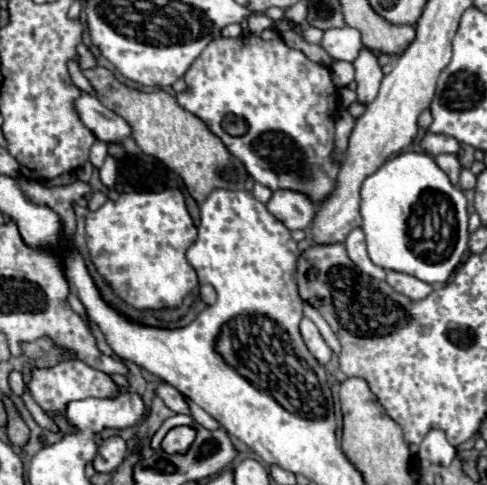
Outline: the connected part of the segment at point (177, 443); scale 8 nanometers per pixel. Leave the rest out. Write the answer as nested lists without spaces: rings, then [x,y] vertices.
[[[176,426],[168,430],[162,440],[162,450],[166,454],[186,454],[196,438],[196,428],[192,426]]]

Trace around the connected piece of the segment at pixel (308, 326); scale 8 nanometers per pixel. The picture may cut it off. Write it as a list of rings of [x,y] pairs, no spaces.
[[[304,316],[302,322],[300,322],[300,332],[302,332],[302,338],[304,338],[308,350],[312,352],[312,356],[314,356],[322,366],[328,364],[330,358],[332,358],[332,350],[326,346],[326,342],[324,342],[324,338],[320,336],[316,324],[314,324],[310,318]]]

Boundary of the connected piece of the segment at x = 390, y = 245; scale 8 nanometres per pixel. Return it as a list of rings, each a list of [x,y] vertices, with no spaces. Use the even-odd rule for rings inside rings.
[[[402,152],[386,160],[372,176],[364,180],[360,198],[362,230],[366,234],[368,256],[372,256],[374,264],[382,266],[384,270],[412,274],[428,284],[448,282],[468,248],[468,210],[462,190],[448,180],[432,156],[424,152]]]

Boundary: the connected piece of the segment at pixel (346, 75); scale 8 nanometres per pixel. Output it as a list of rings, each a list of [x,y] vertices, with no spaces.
[[[332,62],[330,70],[332,70],[332,80],[338,88],[344,88],[348,86],[348,82],[354,80],[354,68],[350,62]]]

